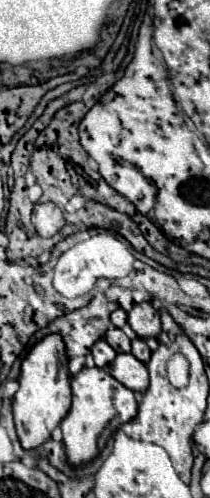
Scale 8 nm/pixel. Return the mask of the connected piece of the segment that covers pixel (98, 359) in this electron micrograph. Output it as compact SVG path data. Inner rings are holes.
M105 340L95 342L93 348L91 348L91 354L93 354L93 360L95 360L95 366L97 368L109 366L109 362L113 362L113 358L117 356L117 352Z

